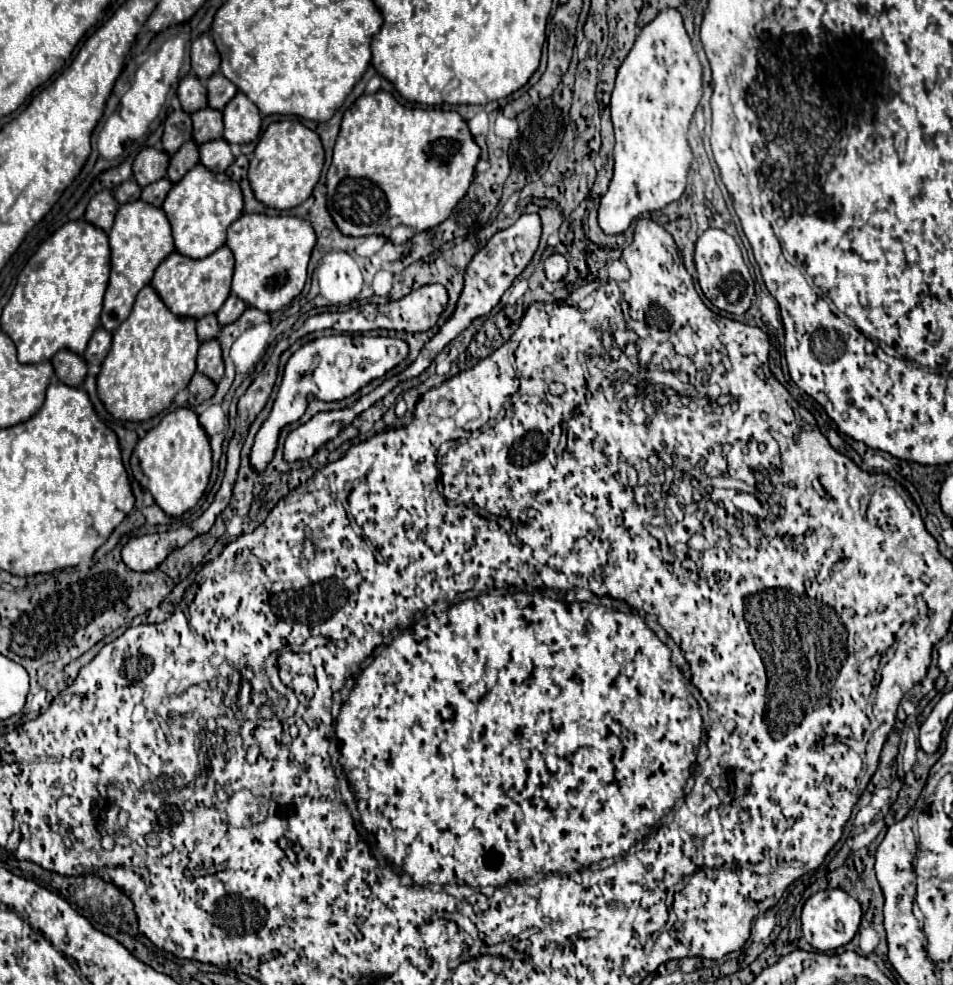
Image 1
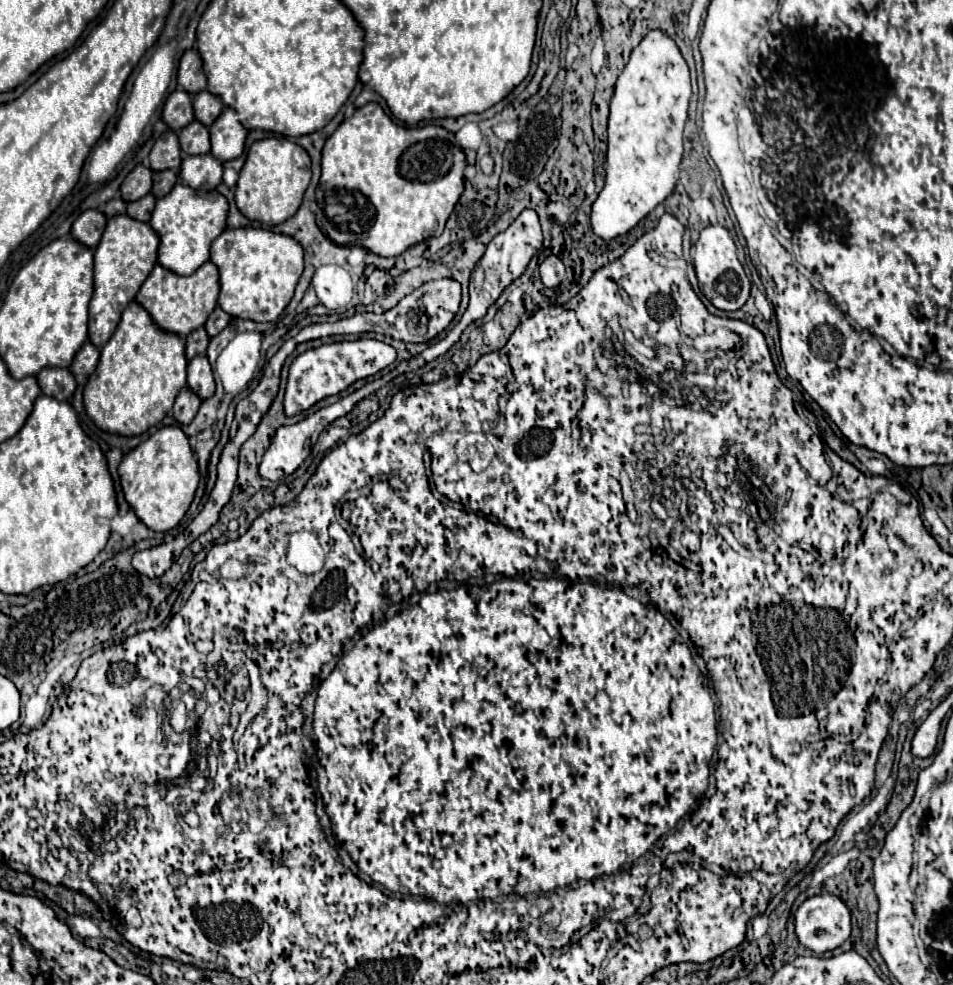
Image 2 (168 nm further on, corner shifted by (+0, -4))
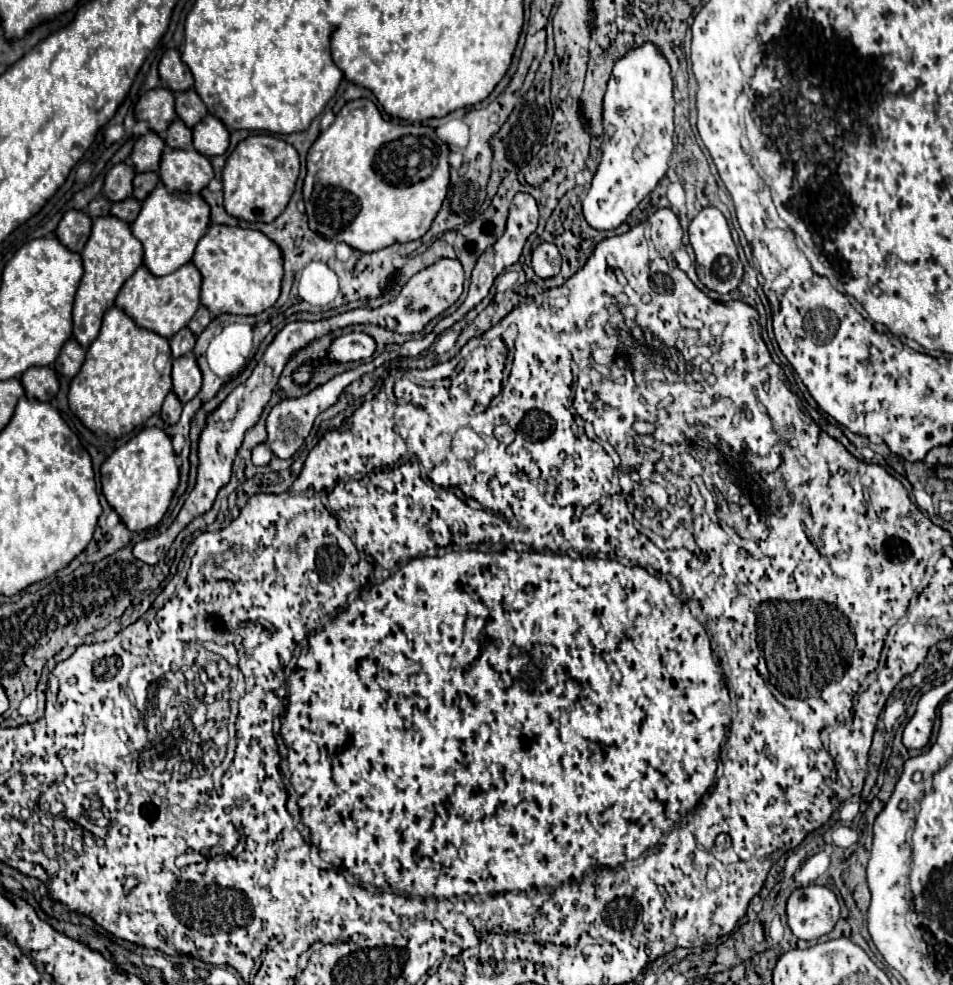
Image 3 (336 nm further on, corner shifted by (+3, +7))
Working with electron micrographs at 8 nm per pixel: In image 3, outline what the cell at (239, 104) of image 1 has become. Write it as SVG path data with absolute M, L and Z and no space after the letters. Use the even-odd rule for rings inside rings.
M208 114L204 120L200 120L200 124L194 126L194 148L200 154L204 156L224 154L228 146L230 146L230 130L220 118Z

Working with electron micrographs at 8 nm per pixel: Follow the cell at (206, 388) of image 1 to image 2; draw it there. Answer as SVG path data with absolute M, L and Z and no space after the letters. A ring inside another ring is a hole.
M185 387L185 389L181 389L181 393L179 393L177 399L175 399L173 417L175 417L181 425L189 425L189 423L193 421L195 413L199 411L199 405L201 405L201 399Z

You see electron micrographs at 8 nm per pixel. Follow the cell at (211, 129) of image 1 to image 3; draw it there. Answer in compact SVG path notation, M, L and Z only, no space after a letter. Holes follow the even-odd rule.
M180 118L174 120L168 128L166 144L170 148L192 148L192 128L186 126Z

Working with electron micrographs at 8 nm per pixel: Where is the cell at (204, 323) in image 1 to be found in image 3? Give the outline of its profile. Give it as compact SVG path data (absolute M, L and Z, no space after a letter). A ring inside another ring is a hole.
M182 328L178 334L174 334L170 338L170 346L172 346L174 358L184 356L184 354L190 354L192 348L194 348L194 344L196 344L196 336L192 334L190 328Z

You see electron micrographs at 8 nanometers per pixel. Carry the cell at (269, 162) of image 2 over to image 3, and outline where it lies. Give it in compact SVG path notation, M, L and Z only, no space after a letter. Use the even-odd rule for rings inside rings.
M270 134L248 136L226 160L222 172L224 208L228 214L246 222L272 222L284 212L288 200L292 198L298 174L300 158L292 144Z

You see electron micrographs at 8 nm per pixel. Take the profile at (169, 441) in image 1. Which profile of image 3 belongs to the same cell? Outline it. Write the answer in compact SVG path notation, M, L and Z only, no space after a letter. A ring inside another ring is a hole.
M144 428L130 442L120 446L102 464L102 492L110 506L120 514L122 522L138 532L156 526L180 486L180 466L172 448L172 438L162 428Z

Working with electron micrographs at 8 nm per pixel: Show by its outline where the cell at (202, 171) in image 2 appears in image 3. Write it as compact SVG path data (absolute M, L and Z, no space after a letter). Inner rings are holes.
M168 148L162 156L160 180L168 190L200 192L214 178L210 158L198 150L176 150Z

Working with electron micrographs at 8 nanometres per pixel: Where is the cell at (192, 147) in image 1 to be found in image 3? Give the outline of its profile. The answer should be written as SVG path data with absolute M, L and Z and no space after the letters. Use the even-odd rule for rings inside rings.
M138 172L134 178L134 192L132 196L136 196L138 200L144 200L154 186L160 182L160 176L156 172Z

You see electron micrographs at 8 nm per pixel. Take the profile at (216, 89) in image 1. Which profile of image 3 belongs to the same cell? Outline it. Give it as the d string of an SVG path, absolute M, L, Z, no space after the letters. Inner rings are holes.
M190 88L190 90L176 94L176 112L178 112L180 120L184 120L192 128L208 114L208 108L202 102L202 98L198 96L198 92L194 88Z

